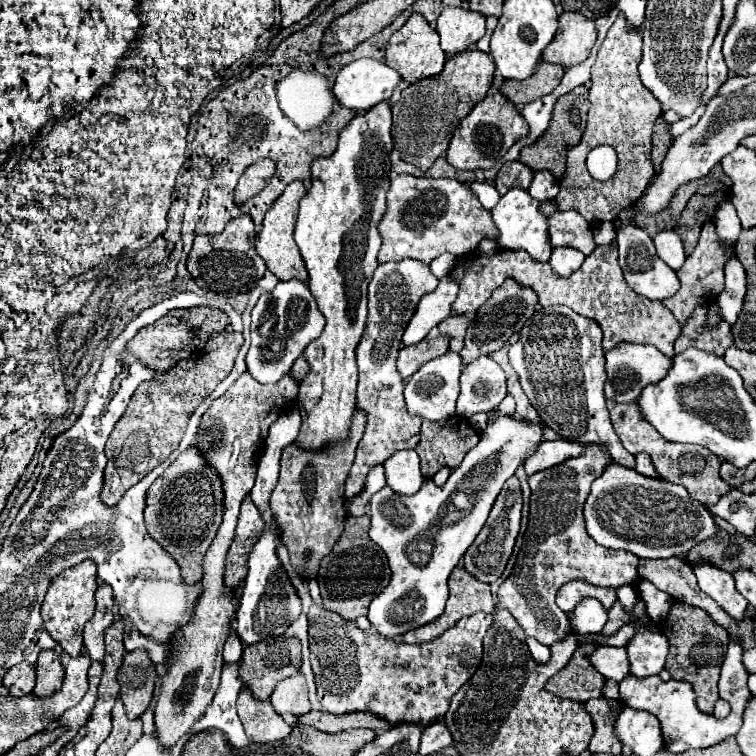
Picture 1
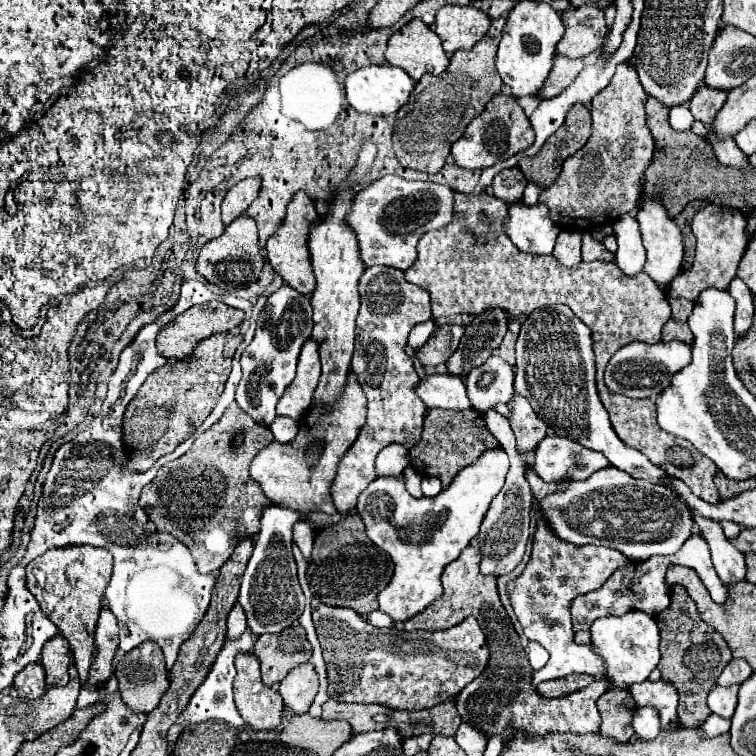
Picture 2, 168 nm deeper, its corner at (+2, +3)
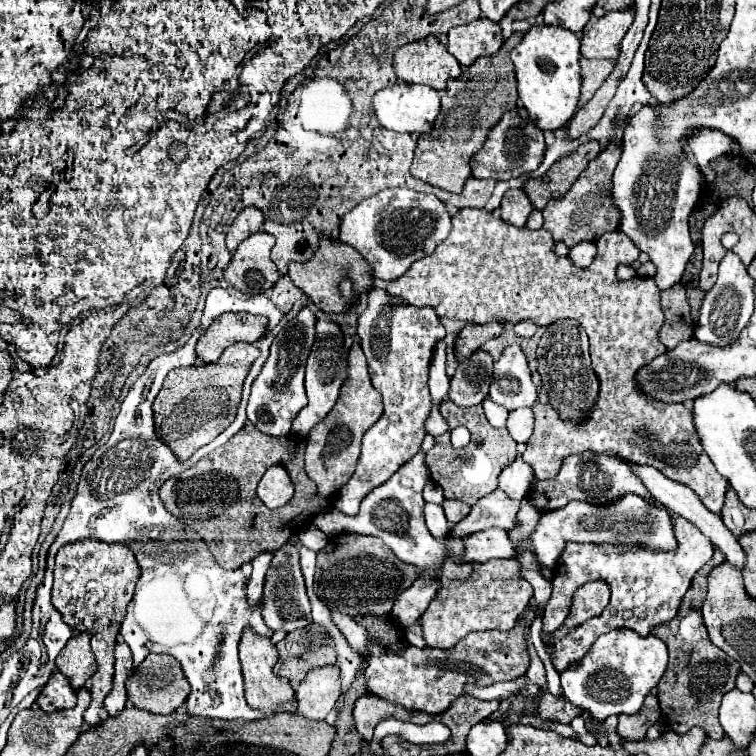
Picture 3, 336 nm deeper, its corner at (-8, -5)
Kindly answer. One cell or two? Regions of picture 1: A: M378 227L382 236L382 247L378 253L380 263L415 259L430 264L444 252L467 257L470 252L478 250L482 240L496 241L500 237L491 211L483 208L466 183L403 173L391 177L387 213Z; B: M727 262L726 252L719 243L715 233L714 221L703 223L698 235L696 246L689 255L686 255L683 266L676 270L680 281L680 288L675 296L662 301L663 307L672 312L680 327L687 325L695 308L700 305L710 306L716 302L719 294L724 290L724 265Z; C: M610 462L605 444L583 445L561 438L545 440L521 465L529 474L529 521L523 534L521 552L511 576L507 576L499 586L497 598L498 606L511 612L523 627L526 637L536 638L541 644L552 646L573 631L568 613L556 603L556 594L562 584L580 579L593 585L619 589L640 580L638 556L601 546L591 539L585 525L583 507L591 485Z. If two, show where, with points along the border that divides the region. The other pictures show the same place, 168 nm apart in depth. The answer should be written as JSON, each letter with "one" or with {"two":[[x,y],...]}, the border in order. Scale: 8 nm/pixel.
{"A":"one","B":"one","C":{"two":[[584,445],[578,455],[567,457],[559,463],[529,474]]}}

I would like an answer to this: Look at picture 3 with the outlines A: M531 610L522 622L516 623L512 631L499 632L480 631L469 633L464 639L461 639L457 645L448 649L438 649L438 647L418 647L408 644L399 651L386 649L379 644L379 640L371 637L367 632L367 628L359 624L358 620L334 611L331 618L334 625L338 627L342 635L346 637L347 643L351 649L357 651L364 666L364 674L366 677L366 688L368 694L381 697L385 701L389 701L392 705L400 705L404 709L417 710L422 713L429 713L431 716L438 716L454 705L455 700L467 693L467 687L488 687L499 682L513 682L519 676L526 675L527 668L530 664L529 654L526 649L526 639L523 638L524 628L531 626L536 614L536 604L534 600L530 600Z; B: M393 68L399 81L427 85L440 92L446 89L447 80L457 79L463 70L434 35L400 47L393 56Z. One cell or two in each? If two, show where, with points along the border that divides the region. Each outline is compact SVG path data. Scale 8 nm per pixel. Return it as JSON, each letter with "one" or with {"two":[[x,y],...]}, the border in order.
{"A":"one","B":"one"}

